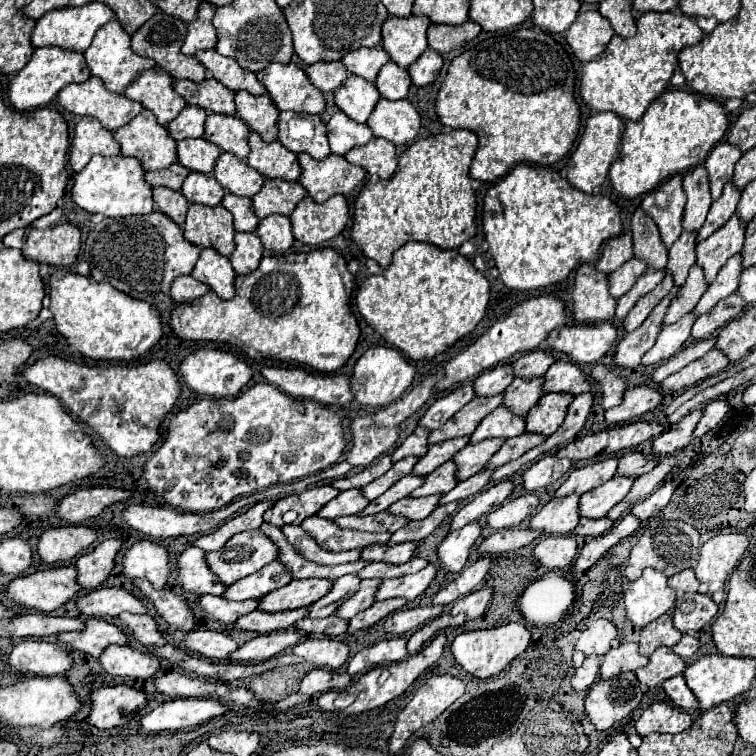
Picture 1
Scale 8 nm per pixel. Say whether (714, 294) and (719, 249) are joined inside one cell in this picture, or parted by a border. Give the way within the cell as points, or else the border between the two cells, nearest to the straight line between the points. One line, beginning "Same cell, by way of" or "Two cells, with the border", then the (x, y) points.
Two cells, with the border (710, 285), (715, 281), (719, 270), (725, 265), (725, 262), (735, 254), (741, 253)

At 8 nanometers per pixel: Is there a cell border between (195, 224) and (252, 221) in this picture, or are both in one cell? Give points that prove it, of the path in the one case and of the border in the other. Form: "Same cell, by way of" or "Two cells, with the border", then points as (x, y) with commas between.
Two cells, with the border (221, 205), (223, 206), (223, 208), (229, 210), (229, 212), (231, 212), (231, 214), (233, 215), (233, 226), (236, 232)

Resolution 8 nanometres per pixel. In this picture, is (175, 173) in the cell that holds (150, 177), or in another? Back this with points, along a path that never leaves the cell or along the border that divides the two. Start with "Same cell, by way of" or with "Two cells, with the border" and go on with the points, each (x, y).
Same cell, by way of (162, 174)

